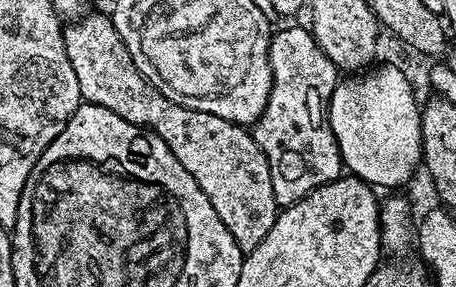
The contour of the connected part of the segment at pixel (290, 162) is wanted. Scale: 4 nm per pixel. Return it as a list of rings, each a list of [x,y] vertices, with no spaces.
[[[307,27],[273,31],[268,57],[272,71],[270,98],[266,102],[266,110],[262,110],[256,123],[251,125],[250,131],[254,142],[258,142],[262,154],[266,154],[266,162],[270,166],[270,186],[274,186],[277,205],[287,206],[296,204],[318,186],[336,180],[342,175],[338,142],[328,121],[328,107],[338,83],[338,70],[334,62],[326,58],[322,46],[318,46],[318,42]]]

